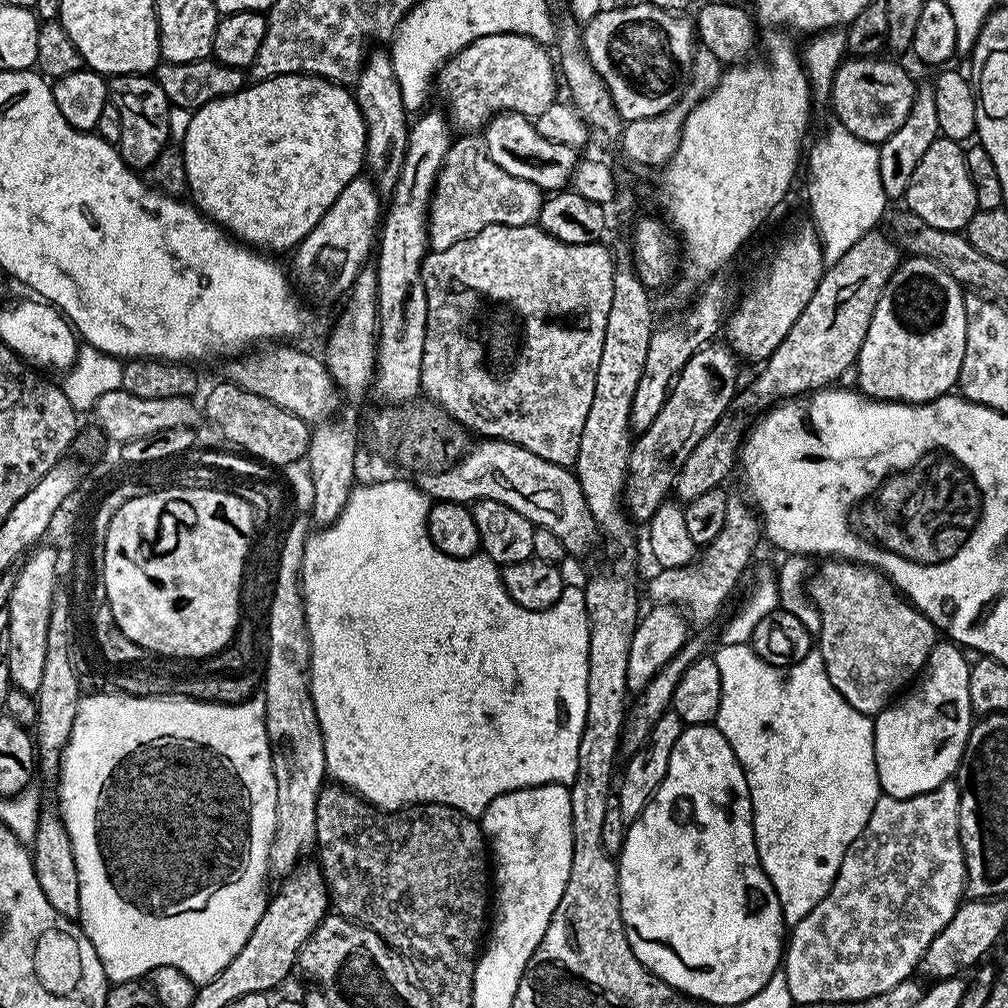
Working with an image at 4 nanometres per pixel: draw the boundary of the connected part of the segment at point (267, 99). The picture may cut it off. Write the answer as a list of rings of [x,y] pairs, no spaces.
[[[303,72],[275,76],[272,80],[257,80],[234,94],[223,96],[220,100],[211,100],[206,106],[195,109],[192,112],[190,126],[186,130],[186,138],[182,142],[191,203],[235,239],[257,250],[267,250],[272,254],[284,252],[287,248],[295,249],[310,234],[310,230],[314,230],[314,226],[318,226],[318,222],[324,217],[326,210],[330,210],[330,206],[334,206],[338,194],[342,194],[342,190],[346,190],[346,186],[355,176],[361,175],[366,164],[365,150],[366,126],[360,113],[360,107],[356,104],[355,95],[347,87],[333,84],[332,81],[326,80],[322,76],[313,76]]]

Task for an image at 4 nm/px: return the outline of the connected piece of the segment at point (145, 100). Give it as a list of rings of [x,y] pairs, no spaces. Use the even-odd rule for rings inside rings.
[[[148,74],[130,76],[113,76],[108,80],[109,101],[118,110],[118,118],[122,118],[122,134],[120,135],[120,157],[133,170],[146,170],[162,154],[169,143],[168,114],[170,105],[166,98],[166,90]]]

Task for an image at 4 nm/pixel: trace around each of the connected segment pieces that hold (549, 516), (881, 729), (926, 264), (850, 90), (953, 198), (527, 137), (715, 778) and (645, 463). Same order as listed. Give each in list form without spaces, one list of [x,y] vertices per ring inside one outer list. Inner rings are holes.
[[[484,438],[479,442],[481,444],[473,443],[459,460],[439,470],[428,470],[432,472],[418,480],[420,491],[436,502],[449,500],[455,504],[471,505],[478,500],[497,500],[510,506],[510,510],[518,510],[518,514],[522,514],[522,518],[526,518],[535,527],[551,530],[557,536],[558,542],[562,542],[562,546],[566,546],[566,550],[573,557],[591,550],[592,543],[596,540],[596,532],[598,536],[598,526],[582,494],[582,486],[576,481],[575,471],[558,466],[546,458],[538,458],[538,454],[530,454],[530,450],[505,440]]]
[[[955,642],[936,643],[915,687],[905,691],[899,699],[883,708],[875,717],[876,773],[880,779],[880,790],[883,795],[910,798],[923,792],[932,792],[955,777],[974,723],[970,702],[970,660],[964,655],[966,655],[965,649]]]
[[[911,255],[901,259],[874,306],[870,330],[866,330],[860,356],[854,365],[859,391],[872,400],[897,404],[925,404],[949,395],[957,387],[962,358],[966,354],[965,295],[965,289],[938,262]]]
[[[852,56],[845,59],[836,71],[833,79],[831,111],[836,111],[835,119],[842,126],[874,145],[884,144],[890,134],[906,122],[906,114],[910,114],[910,106],[914,106],[914,98],[918,85],[912,76],[900,64],[892,60],[884,60],[875,56]]]
[[[937,138],[930,142],[930,150],[922,154],[922,162],[918,162],[914,178],[910,178],[906,197],[907,211],[938,230],[960,232],[967,229],[970,218],[978,209],[974,182],[970,182],[964,154],[965,149],[957,141]]]
[[[517,112],[495,113],[483,129],[482,135],[490,158],[494,158],[494,162],[498,162],[498,166],[502,166],[506,174],[514,178],[526,178],[526,182],[534,182],[534,186],[548,194],[569,187],[578,163],[577,149],[550,142],[550,138],[542,138],[529,117]]]
[[[715,723],[690,724],[674,742],[674,750],[670,750],[670,766],[666,770],[666,778],[662,778],[662,786],[653,794],[652,801],[642,810],[637,820],[627,825],[624,833],[624,845],[618,854],[618,871],[620,874],[620,913],[626,930],[626,938],[638,958],[658,978],[665,980],[672,988],[677,988],[693,1000],[708,1004],[727,1004],[745,1002],[753,998],[770,982],[772,976],[781,971],[786,951],[786,925],[782,906],[778,902],[778,894],[760,864],[754,826],[752,825],[752,799],[746,782],[746,774],[726,738],[720,733]]]
[[[709,342],[695,352],[676,377],[657,418],[631,445],[622,502],[629,519],[646,524],[652,519],[676,481],[690,452],[731,409],[740,384],[740,364],[731,343]]]

